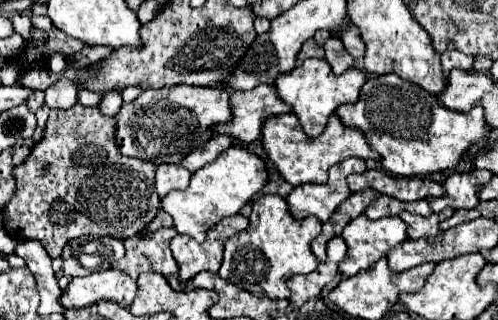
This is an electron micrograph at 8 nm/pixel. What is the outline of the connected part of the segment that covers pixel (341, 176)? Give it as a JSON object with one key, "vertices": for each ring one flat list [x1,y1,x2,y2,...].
{"vertices":[[346,158,328,170,326,184,302,184,294,188,286,198,292,216,316,216,322,222,328,222,334,210,350,196,346,176,352,172,366,172,366,162,362,158]]}

